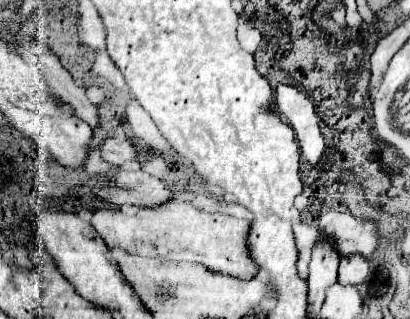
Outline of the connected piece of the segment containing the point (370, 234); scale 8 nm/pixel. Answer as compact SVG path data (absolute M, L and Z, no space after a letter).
M353 214L335 216L333 222L321 228L321 234L331 234L343 256L359 252L365 254L365 258L373 258L383 240L377 220L355 218Z

